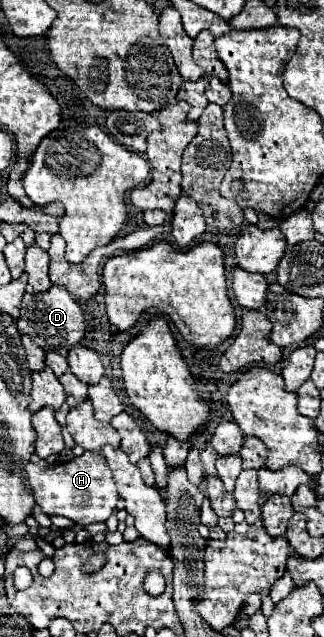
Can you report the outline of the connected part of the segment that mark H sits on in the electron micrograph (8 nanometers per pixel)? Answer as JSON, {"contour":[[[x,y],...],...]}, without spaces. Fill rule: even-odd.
{"contour":[[[86,450],[82,456],[72,458],[70,462],[40,468],[32,462],[26,464],[26,480],[32,488],[36,504],[48,514],[64,514],[78,526],[88,526],[96,522],[106,522],[110,514],[116,510],[118,502],[118,490],[112,480],[112,472],[104,460],[104,456],[98,450]]]}

